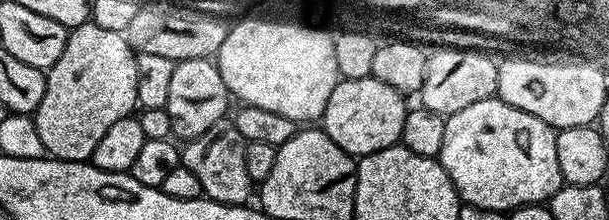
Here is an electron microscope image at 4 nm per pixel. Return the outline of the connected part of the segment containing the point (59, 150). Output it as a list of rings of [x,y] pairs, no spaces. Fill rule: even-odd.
[[[92,21],[73,28],[64,45],[64,53],[60,53],[60,61],[46,71],[44,101],[40,101],[38,110],[32,116],[36,130],[40,132],[40,141],[44,141],[47,156],[73,163],[87,162],[93,156],[96,145],[100,145],[104,133],[108,133],[108,128],[116,125],[116,121],[127,118],[133,112],[130,110],[138,107],[137,68],[136,52],[123,32],[100,29],[100,25]]]

